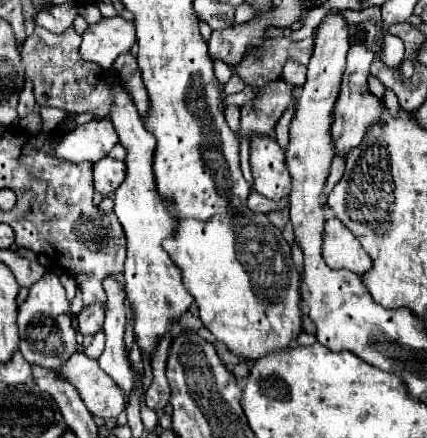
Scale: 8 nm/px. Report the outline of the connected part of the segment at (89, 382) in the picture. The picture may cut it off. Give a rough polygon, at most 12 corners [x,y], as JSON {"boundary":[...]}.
{"boundary":[[76,352],[60,372],[94,416],[124,412],[124,390]]}

